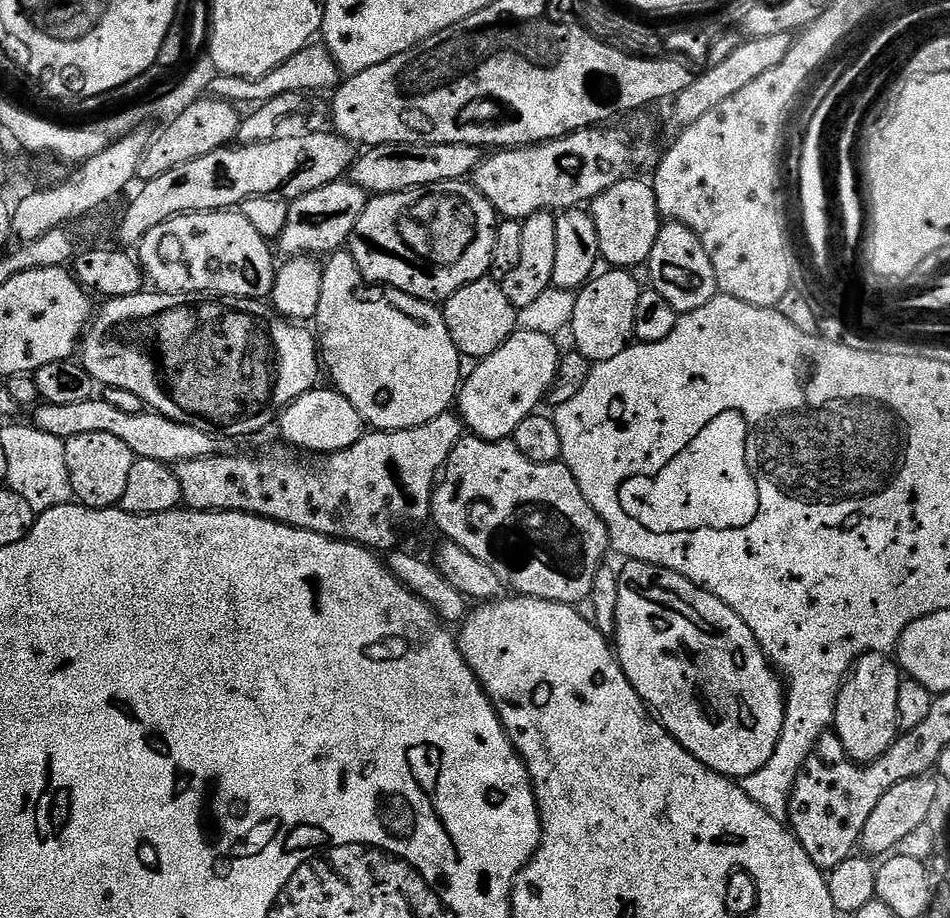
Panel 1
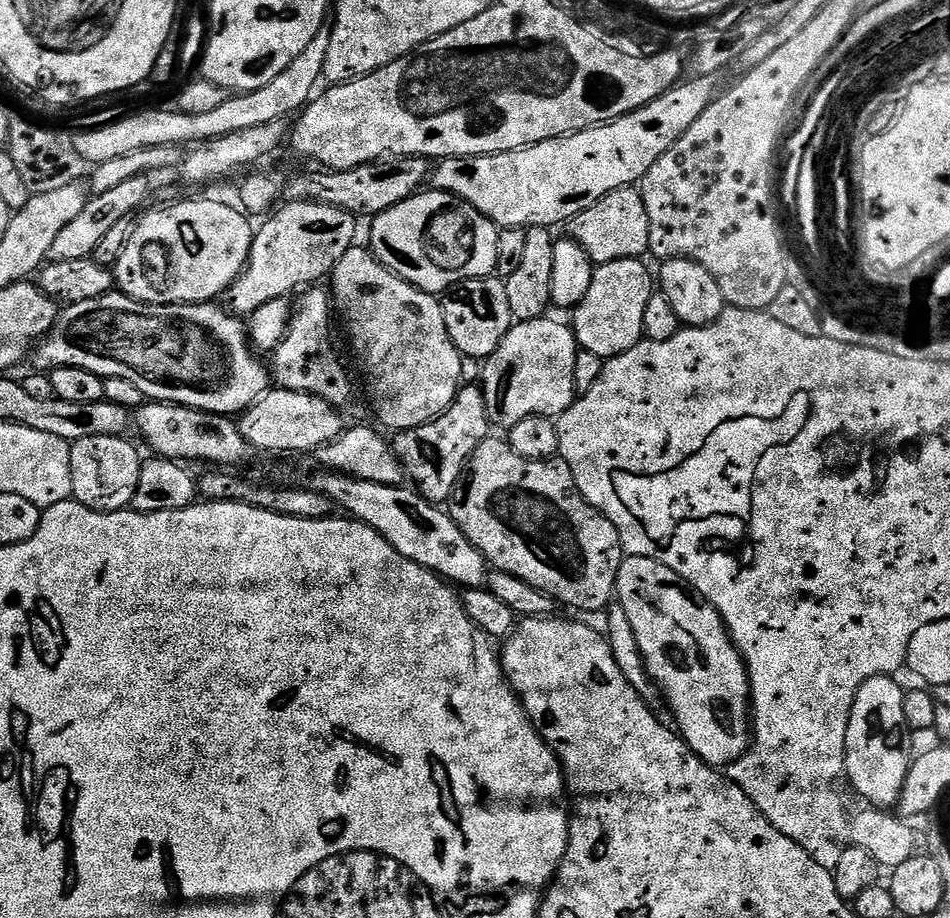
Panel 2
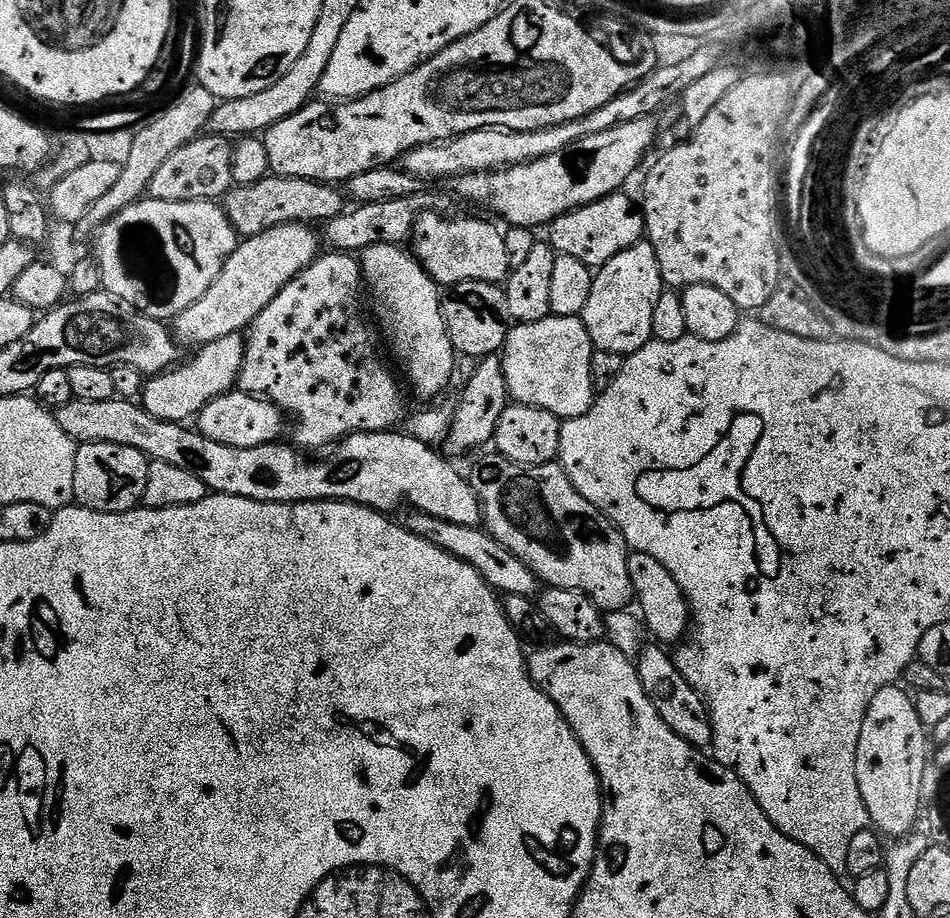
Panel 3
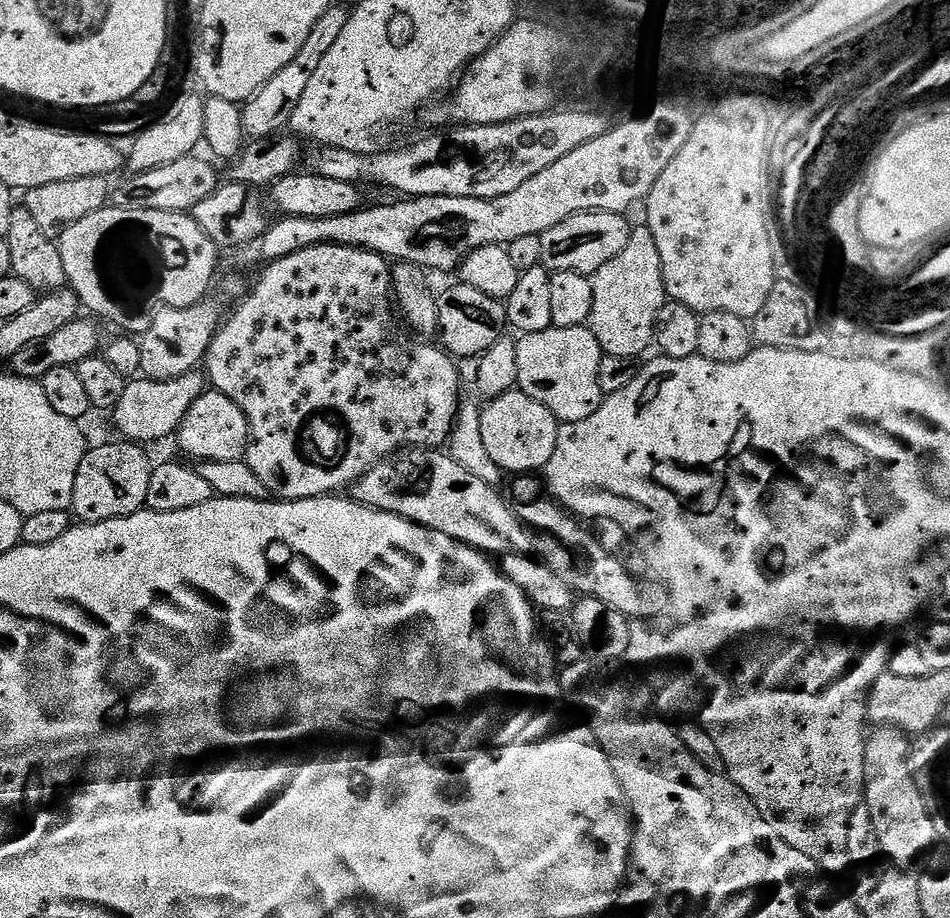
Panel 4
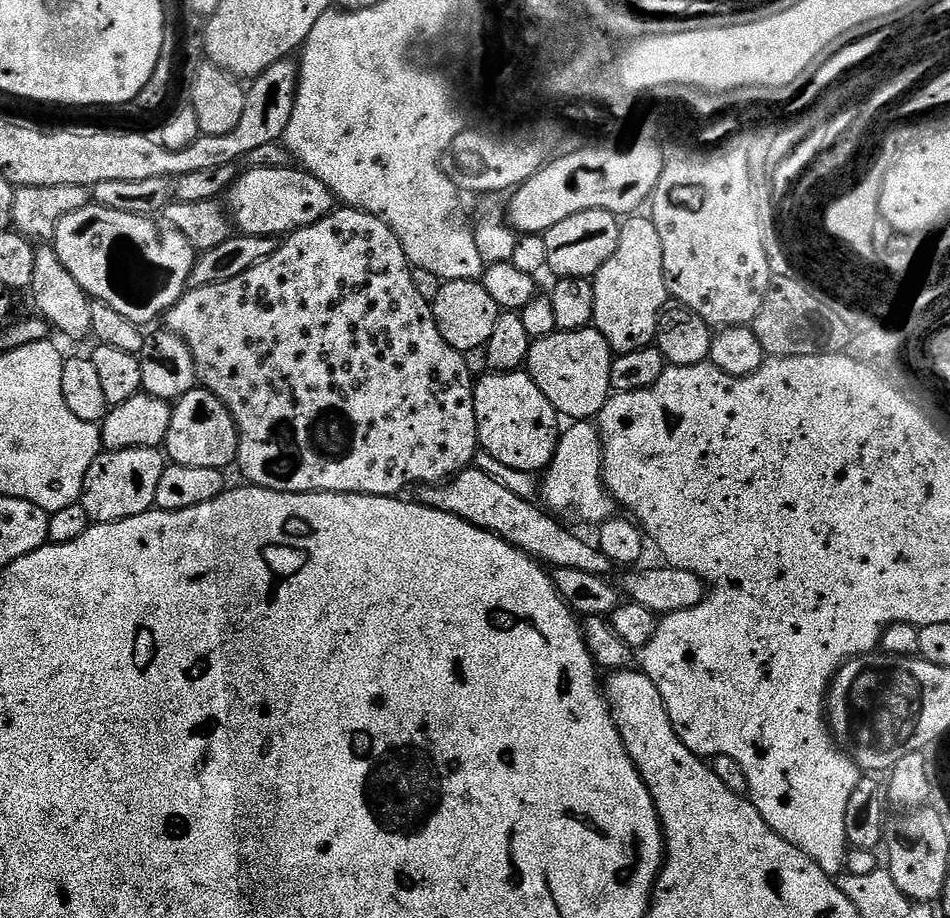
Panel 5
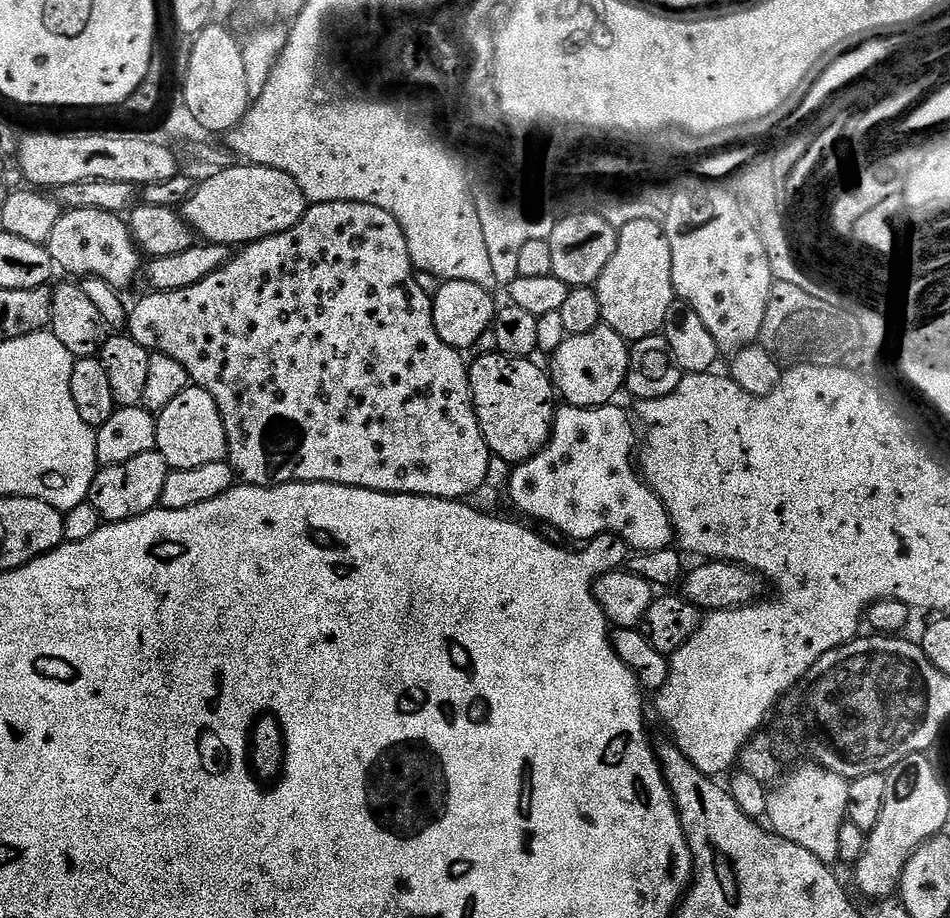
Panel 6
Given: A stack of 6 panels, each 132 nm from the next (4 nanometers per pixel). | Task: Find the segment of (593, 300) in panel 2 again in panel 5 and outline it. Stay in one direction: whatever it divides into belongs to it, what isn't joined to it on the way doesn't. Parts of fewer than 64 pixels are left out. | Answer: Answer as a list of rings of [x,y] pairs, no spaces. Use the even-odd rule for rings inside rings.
[[[632,214],[621,223],[618,250],[610,254],[592,280],[594,318],[592,324],[603,334],[613,353],[647,348],[655,341],[658,318],[669,303],[662,266],[662,242],[651,215]]]

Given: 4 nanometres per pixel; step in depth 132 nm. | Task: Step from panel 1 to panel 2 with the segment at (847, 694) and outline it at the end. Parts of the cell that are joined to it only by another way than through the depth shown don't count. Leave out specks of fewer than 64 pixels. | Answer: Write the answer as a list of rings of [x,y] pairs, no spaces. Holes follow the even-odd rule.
[[[879,675],[862,682],[846,726],[844,770],[847,783],[852,783],[853,790],[868,800],[864,802],[880,810],[891,809],[899,801],[906,774],[913,762],[913,757],[908,756],[910,729],[906,722],[904,694],[905,689],[900,688],[892,676]]]

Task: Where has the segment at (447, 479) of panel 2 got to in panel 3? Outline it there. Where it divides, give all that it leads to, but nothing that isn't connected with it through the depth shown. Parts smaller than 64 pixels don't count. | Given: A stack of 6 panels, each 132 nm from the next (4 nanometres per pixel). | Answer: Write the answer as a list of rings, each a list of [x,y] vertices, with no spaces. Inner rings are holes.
[[[499,355],[483,357],[473,367],[461,392],[464,393],[460,396],[460,406],[456,406],[452,413],[452,430],[446,437],[447,455],[452,458],[464,456],[483,444],[491,445],[495,441],[498,422],[510,404],[503,359]]]

